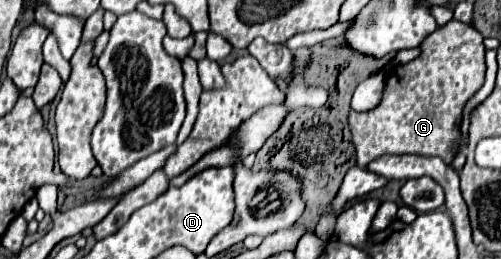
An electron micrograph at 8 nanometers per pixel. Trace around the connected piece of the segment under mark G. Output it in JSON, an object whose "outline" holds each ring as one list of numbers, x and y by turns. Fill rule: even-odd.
{"outline":[[450,21,422,41,422,55,388,73,382,103,366,113,350,111,350,131,358,155,358,167,366,167,380,155,438,155,446,163,454,159,454,143,460,137,466,101,484,83,482,35,460,21],[434,99,438,103,434,103]]}

